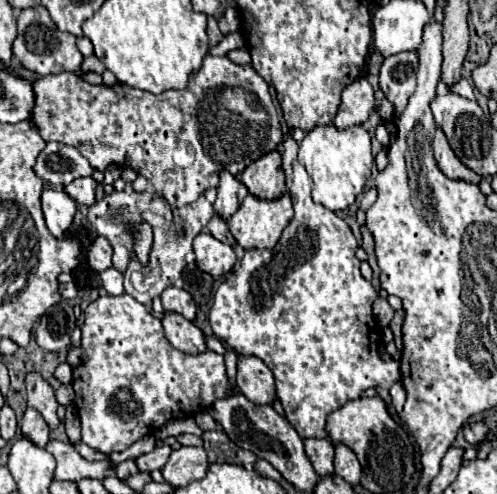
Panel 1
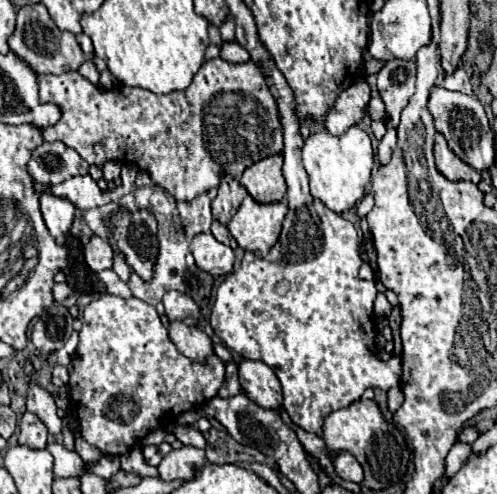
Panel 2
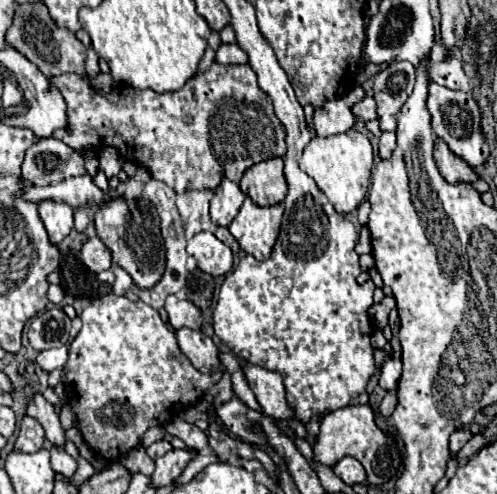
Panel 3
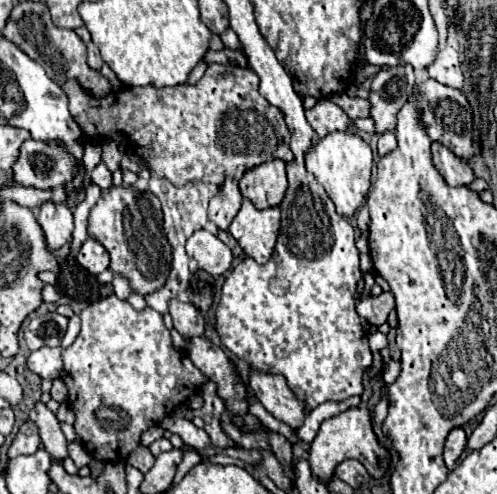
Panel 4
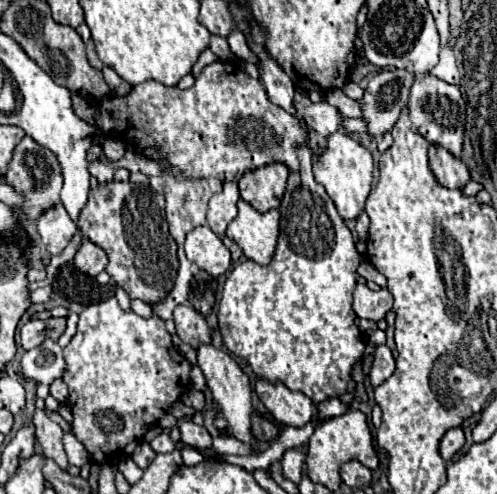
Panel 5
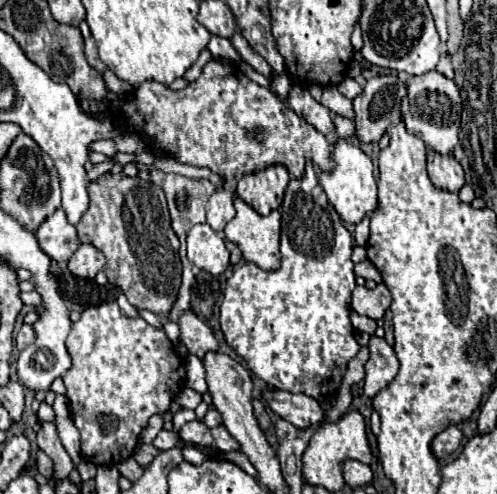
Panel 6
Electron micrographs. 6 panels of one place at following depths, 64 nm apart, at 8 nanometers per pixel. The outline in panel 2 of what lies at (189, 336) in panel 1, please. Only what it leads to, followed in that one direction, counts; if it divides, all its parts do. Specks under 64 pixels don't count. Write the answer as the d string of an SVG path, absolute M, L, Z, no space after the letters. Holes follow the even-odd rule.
M170 322L168 332L176 348L194 362L206 362L206 358L214 354L212 340L198 328L186 326L184 322Z

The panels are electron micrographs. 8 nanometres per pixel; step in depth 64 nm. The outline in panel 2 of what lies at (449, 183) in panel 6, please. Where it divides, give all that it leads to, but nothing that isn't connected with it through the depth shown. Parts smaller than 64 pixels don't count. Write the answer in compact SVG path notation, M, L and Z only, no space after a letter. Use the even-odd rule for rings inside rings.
M436 134L436 144L434 144L434 156L436 156L436 168L442 172L452 182L458 180L470 180L474 184L480 182L480 174L474 168L468 168L458 156L452 156L452 150L448 148L444 136Z

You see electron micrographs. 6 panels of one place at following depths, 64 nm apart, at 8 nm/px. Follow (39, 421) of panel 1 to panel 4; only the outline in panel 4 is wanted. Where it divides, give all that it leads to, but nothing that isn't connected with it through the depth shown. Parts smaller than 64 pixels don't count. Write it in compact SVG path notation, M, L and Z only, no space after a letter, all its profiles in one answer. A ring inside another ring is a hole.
M24 422L14 438L14 442L8 448L8 460L16 458L20 454L34 454L40 446L40 438L36 432L36 424L32 422Z

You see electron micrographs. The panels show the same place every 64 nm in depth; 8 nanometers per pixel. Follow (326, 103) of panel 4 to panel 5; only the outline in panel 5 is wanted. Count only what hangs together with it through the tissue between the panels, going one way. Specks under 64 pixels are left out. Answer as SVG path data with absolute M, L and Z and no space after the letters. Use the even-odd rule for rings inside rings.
M296 90L294 108L296 108L296 114L306 122L306 126L316 130L322 138L340 130L340 120L342 120L340 112L326 102L314 104L308 98L308 92L304 92L304 90Z

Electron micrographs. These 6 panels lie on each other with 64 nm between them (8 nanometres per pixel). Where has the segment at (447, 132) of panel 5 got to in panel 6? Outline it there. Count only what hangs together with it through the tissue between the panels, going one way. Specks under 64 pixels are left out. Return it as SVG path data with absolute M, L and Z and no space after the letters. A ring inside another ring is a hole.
M432 70L422 76L410 76L406 80L406 88L408 94L402 98L402 106L400 106L400 116L406 124L406 130L418 136L420 140L424 140L426 148L438 154L450 154L458 144L460 112L462 112L462 100L454 80Z

